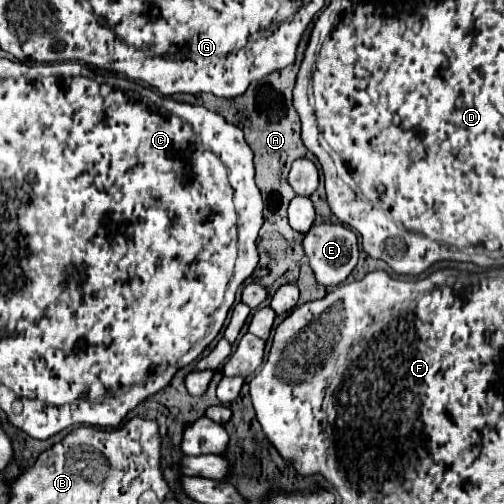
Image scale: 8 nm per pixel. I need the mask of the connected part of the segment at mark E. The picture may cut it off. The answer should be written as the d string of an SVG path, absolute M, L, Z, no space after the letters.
M317 224L311 226L311 230L305 234L303 240L303 250L309 258L309 266L317 278L319 284L323 286L337 286L341 284L349 272L355 268L359 250L357 250L357 238L349 228L343 228L341 224Z

